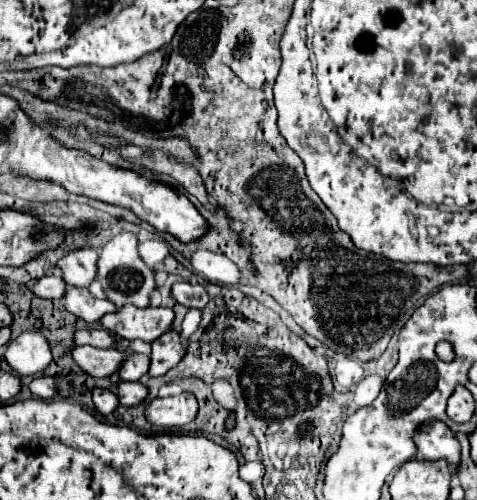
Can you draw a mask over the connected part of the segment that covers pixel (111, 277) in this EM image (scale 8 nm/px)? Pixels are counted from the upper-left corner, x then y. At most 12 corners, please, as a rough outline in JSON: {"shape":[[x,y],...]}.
{"shape":[[133,233],[99,251],[97,281],[117,307],[149,307],[157,289]]}

